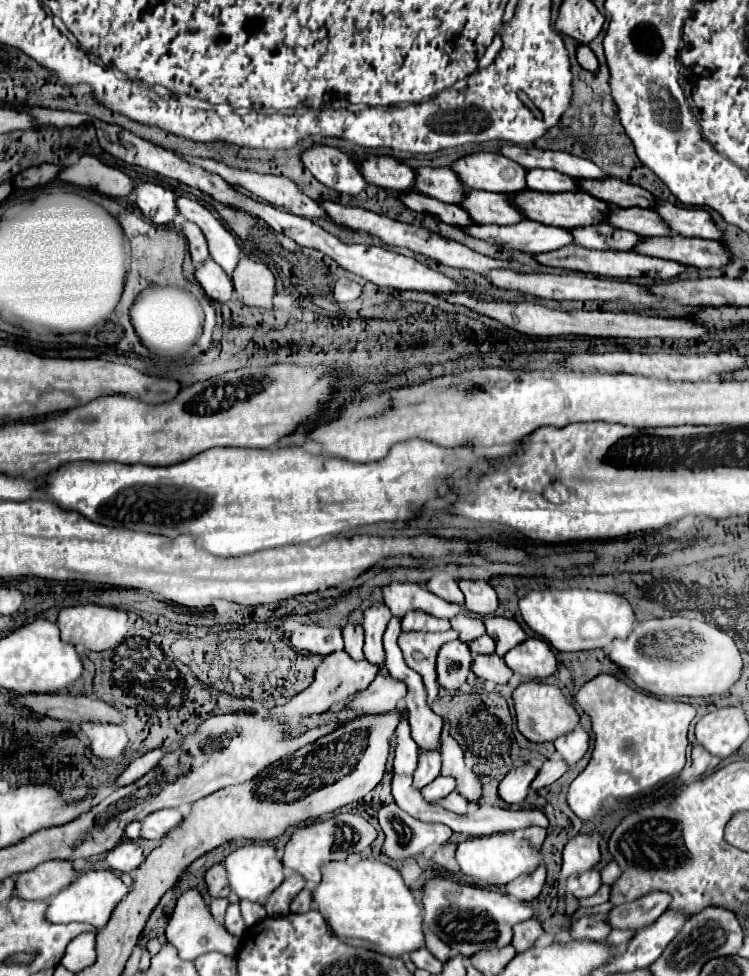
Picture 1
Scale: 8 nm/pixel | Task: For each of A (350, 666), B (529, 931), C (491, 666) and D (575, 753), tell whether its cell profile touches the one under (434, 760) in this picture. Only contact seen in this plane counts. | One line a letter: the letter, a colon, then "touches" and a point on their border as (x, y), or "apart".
A: apart
B: apart
C: apart
D: apart

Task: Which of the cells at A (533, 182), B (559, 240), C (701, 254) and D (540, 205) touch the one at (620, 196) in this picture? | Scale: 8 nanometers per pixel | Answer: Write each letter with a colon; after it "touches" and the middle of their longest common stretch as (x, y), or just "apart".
A: touches (577, 183)
B: apart
C: apart
D: touches (596, 197)

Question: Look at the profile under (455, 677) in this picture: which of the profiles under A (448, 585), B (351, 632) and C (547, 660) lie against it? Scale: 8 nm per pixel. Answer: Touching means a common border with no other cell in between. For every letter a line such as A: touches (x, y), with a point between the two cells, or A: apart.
A: apart
B: apart
C: apart

